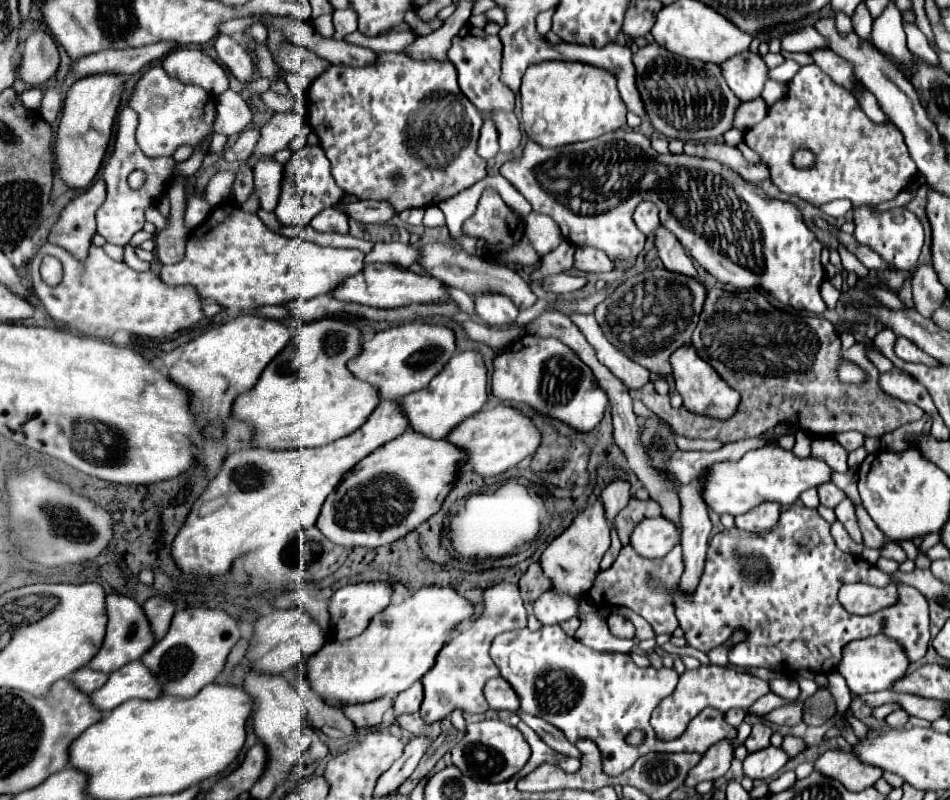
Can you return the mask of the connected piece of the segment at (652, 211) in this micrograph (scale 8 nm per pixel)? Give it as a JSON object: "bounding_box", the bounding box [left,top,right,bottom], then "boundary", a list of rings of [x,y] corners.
{"bounding_box":[634,202,660,236],"boundary":[[[640,202],[634,210],[634,222],[646,236],[650,236],[652,230],[660,224],[658,206],[654,202]]]}

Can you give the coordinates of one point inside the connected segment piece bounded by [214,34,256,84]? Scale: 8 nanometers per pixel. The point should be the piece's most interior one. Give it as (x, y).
(234, 55)

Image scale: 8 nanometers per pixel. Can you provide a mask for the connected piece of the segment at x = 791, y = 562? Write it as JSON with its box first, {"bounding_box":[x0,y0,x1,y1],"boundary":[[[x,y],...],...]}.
{"bounding_box":[674,504,930,674],"boundary":[[[794,504],[782,510],[774,530],[766,530],[766,534],[750,534],[738,528],[716,534],[710,540],[704,576],[700,580],[700,586],[696,588],[696,594],[692,598],[682,598],[678,592],[674,592],[674,604],[676,604],[676,616],[680,620],[680,628],[684,630],[688,644],[700,652],[708,652],[714,646],[724,646],[738,628],[746,630],[748,638],[742,640],[740,644],[730,646],[728,650],[730,664],[738,668],[764,666],[782,674],[792,674],[798,668],[806,668],[810,672],[828,674],[840,662],[844,644],[880,632],[884,632],[888,638],[894,638],[900,646],[904,646],[910,662],[918,662],[920,658],[924,658],[930,642],[930,630],[928,630],[930,620],[928,620],[926,598],[922,598],[922,594],[916,588],[900,584],[896,604],[882,608],[874,614],[856,616],[846,612],[846,608],[838,602],[840,586],[852,582],[884,586],[886,574],[878,570],[874,564],[862,560],[860,556],[838,550],[834,538],[830,538],[830,524],[816,510],[810,510],[802,504]]]}

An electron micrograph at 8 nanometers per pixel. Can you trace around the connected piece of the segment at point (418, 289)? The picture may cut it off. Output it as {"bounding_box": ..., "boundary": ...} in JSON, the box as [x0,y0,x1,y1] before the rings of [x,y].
{"bounding_box":[330,262,446,308],"boundary":[[[386,262],[364,264],[364,268],[358,274],[338,282],[338,288],[330,290],[330,296],[340,302],[354,302],[354,304],[364,304],[374,308],[398,308],[414,302],[438,302],[446,298],[442,290],[442,282],[438,278],[418,276],[398,264],[386,264]]]}

